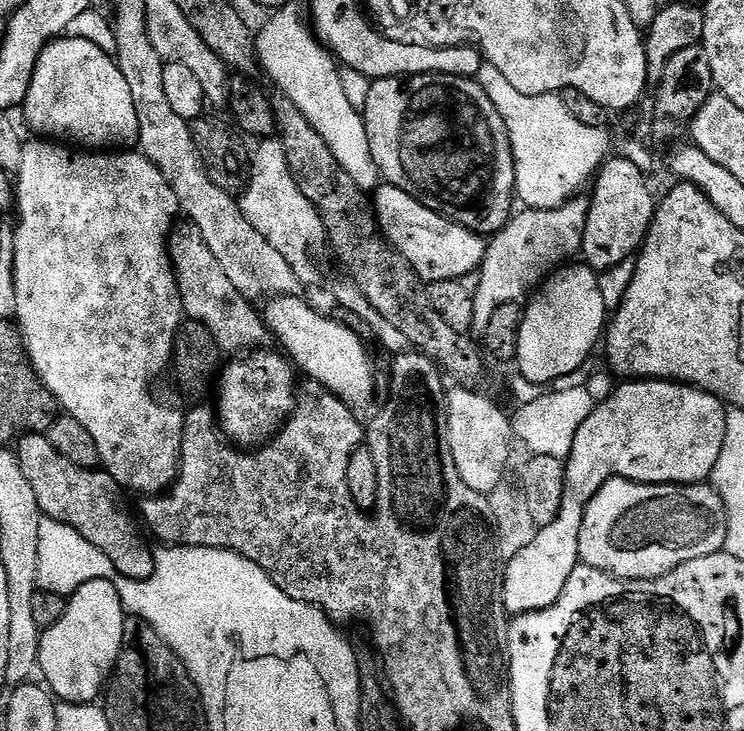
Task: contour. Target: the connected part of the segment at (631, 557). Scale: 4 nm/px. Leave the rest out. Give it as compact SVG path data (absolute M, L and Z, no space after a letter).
M608 480L586 506L580 558L618 580L656 580L694 558L724 551L728 511L711 483L653 484Z

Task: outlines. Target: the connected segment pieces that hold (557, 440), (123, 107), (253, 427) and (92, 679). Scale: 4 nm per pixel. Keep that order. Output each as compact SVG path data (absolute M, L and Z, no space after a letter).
M590 358L580 367L578 370L574 370L574 374L566 374L562 378L558 378L554 385L555 390L548 390L543 394L537 395L535 399L529 401L527 404L521 404L516 408L516 416L511 417L512 430L517 441L520 440L529 449L527 450L534 456L545 456L546 458L558 458L562 461L567 461L570 450L574 446L574 437L578 434L579 427L582 426L582 422L586 422L586 418L590 418L594 407L594 399L587 392L584 387L588 384L588 379L591 378L596 372L595 359Z
M65 35L44 47L34 70L30 94L22 106L23 112L29 126L52 142L67 142L88 150L128 150L140 143L138 110L129 83L122 78L115 59L86 38Z
M256 350L243 358L233 359L236 361L229 368L227 365L218 377L218 427L237 446L260 446L271 441L296 410L297 373L287 355L268 351Z
M109 580L86 582L72 593L64 617L40 638L38 668L42 676L44 672L47 687L57 701L90 704L105 691L117 655L124 646L125 619L126 609Z

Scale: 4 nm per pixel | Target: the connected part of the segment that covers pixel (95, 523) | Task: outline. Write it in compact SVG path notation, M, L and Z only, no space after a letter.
M25 434L19 437L14 451L22 466L22 474L34 489L34 498L38 498L40 511L47 519L57 520L78 530L78 534L82 534L90 546L98 546L98 550L102 550L102 554L106 554L106 558L110 558L110 562L114 562L116 569L126 578L150 579L156 569L153 549L148 549L144 541L145 533L136 529L137 517L134 512L132 517L124 501L125 489L110 473L74 466L70 458L62 458L62 454L54 450L44 434Z

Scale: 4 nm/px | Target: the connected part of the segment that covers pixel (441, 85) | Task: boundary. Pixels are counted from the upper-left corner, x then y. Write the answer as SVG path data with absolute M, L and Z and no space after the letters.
M438 72L408 79L391 76L374 80L362 115L370 154L387 183L413 193L439 216L479 232L485 238L508 225L514 215L516 159L506 122L479 82L466 76L441 76Z

